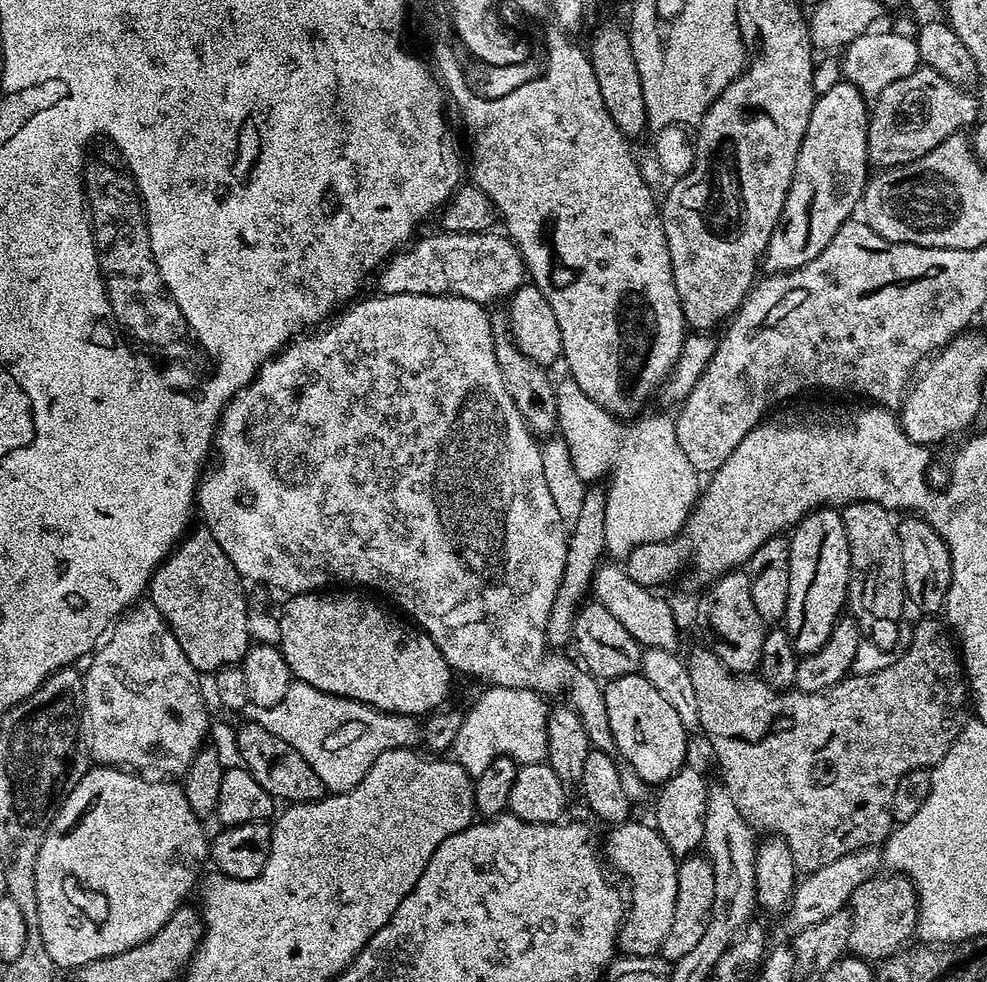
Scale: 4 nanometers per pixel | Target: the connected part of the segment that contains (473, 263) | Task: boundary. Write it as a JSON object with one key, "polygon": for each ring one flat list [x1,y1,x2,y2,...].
{"polygon":[[503,231,447,232,417,239,390,256,377,273,381,295,460,296,481,306,503,301,525,283,524,260,516,243]]}

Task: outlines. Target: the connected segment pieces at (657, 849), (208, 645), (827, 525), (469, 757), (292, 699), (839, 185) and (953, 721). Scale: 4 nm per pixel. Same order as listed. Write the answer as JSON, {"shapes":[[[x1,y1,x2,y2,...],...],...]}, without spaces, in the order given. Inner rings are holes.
{"shapes":[[[632,823,613,827,608,841,602,844,607,863,612,863,632,887,632,900,630,896,624,923,620,925,618,948,625,957,655,957,670,931,670,922,674,922,674,900,678,898,678,860,651,823]],[[196,527,181,539,174,551,156,568,150,585,150,602,168,623,169,630,174,634,178,646,182,646,182,654,186,654,190,666,194,666,200,674,215,674,222,668,239,665,247,654,250,647,250,607,248,608,248,600,244,597,245,581,238,574,234,562,226,558,226,550,218,546,214,534,210,534,208,528]],[[823,508,806,515,791,529,788,549,790,594,782,624,788,629,797,657,805,658,815,655,832,637,836,622,843,613,840,611,845,611,848,603,852,563,841,513,834,508]],[[495,686,487,687,484,693,477,700,476,705,469,711,465,711,464,721,461,729,454,733,450,740,450,752,456,763,462,765,466,770,466,774,470,777,477,777,482,774,482,770,486,770,488,766,500,756,515,762,518,766,525,764,543,764,545,763,547,750,547,722,550,713,549,706,545,697,539,692,531,692,527,688,498,688]],[[292,682,285,697,276,706,261,708,255,713,255,723,270,730,272,736,282,738,314,770,329,793,348,792,374,766,376,759,391,748,415,745,417,721,410,716,394,716,378,712,368,704,328,696,309,684]],[[845,80,817,97,795,159,781,222,765,252,764,266,769,273,783,274,808,265,833,240,845,221,853,217,855,208,857,211,870,172,869,111,864,93]],[[924,618,924,621,912,632,912,641,904,652,904,657,896,658,891,666,880,669,869,676,855,676,845,679,839,686,831,689,827,694,811,694,799,690,780,691,765,684,759,678,743,678,731,672,717,658,711,647,696,648,686,656,690,679,694,684,694,691,698,698,698,713,700,729,708,736,710,746,713,747,714,764,720,767,719,779,724,789,734,798,734,806,738,806,738,814,757,833,770,832,773,837,779,838,789,848,793,862,801,873,809,874,820,871,824,866,846,858,855,852,864,849,875,849,883,845,894,831,892,818,892,803,894,790,898,790,898,782,906,774,923,768,935,769,943,761,944,756,952,749,953,742,960,737,960,731,970,719,970,693,968,681,964,674,964,666,958,655,957,645,950,635,949,629,936,618]]]}

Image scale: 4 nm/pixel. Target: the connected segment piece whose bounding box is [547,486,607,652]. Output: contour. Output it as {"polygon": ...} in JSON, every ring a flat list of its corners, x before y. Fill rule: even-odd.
{"polygon":[[589,487,583,496,582,511,578,514,578,518,572,522,562,582,559,583,554,602,551,603,550,618,547,620,547,640,553,651,564,650,564,647,567,645,569,647,573,643,573,624,578,612,591,593,594,574,605,555,604,512,606,500,606,493,601,487]]}

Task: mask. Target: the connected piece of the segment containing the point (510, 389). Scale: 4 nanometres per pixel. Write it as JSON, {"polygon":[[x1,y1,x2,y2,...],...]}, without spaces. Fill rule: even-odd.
{"polygon":[[503,311,492,312,492,341,494,342,494,358,498,362,498,370,502,370,502,382,506,382,506,394,514,398,514,406,518,406,518,414,522,416,528,431,537,438,548,438,557,431,556,385,553,378,547,376,545,365,526,358,512,337,512,330,507,315]]}

